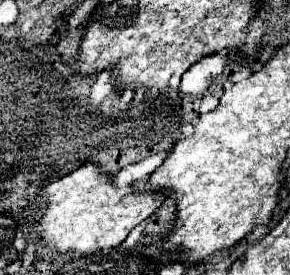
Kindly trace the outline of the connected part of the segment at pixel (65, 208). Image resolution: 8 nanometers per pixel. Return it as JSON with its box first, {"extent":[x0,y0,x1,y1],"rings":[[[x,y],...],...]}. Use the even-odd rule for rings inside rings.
{"extent":[16,161,164,255],"rings":[[[88,161],[76,171],[68,173],[68,177],[58,179],[42,189],[48,207],[44,217],[34,227],[30,225],[30,235],[24,235],[20,227],[16,227],[18,239],[40,237],[40,241],[52,243],[60,255],[66,253],[94,253],[108,247],[118,247],[128,233],[148,219],[164,201],[162,191],[146,191],[140,193],[134,187],[118,189],[112,185],[112,177],[98,163]]]}

